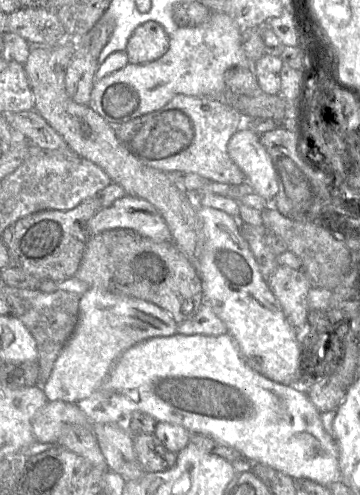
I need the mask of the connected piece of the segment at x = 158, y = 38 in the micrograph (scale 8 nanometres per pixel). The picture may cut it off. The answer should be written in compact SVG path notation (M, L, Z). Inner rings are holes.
M148 21L134 30L128 40L126 54L131 64L147 64L161 58L169 46L170 36L163 26Z

